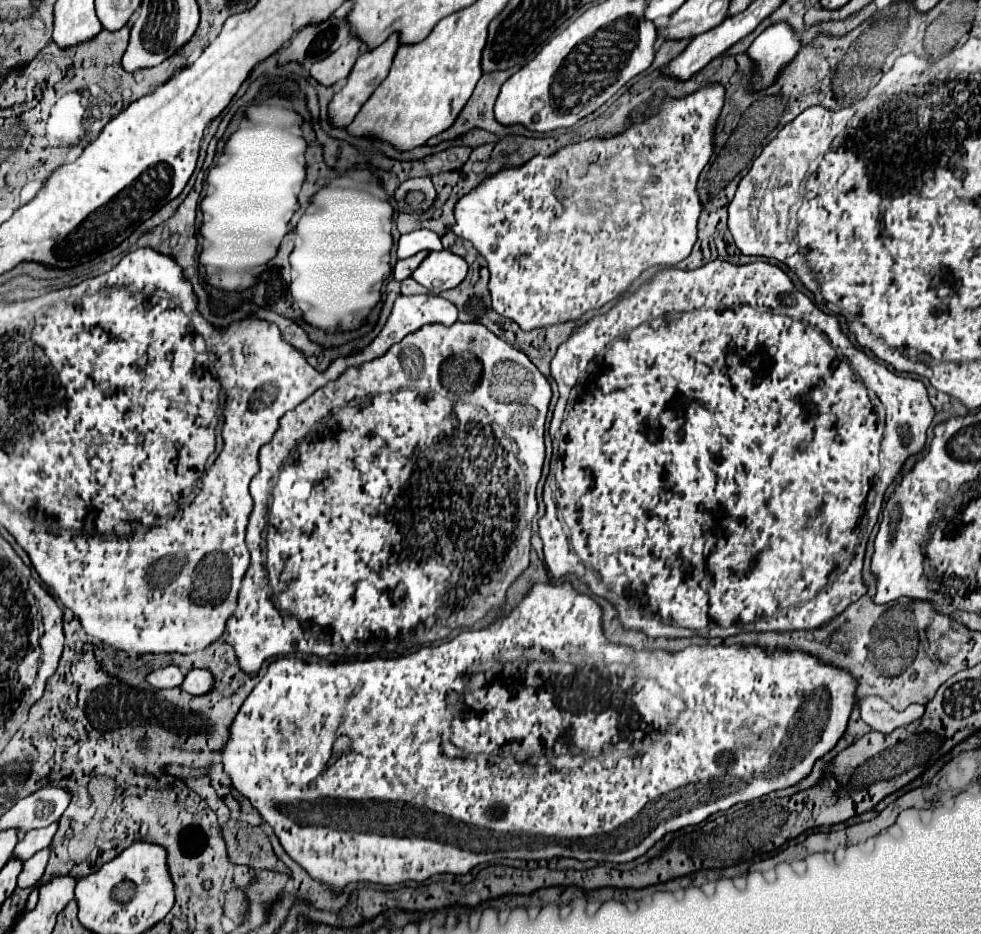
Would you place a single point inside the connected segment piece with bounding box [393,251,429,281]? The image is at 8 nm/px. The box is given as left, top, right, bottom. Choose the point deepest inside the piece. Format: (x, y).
(403, 269)

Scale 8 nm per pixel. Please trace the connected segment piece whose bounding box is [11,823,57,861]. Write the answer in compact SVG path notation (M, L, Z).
M57 823L49 825L49 827L43 827L43 829L33 829L29 831L25 837L19 839L15 851L13 851L13 859L19 859L19 861L27 861L29 857L33 857L37 851L45 849L51 845L51 837L55 835L57 831Z

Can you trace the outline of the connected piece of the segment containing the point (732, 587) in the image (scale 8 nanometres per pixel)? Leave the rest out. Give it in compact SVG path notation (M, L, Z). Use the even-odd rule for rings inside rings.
M717 259L717 261L711 261L703 267L697 267L693 271L679 271L679 269L659 271L647 283L643 283L635 293L621 297L621 301L617 301L607 313L595 315L585 325L577 327L559 345L555 357L551 359L551 377L557 381L559 399L563 399L559 403L565 404L565 419L561 419L561 427L550 428L550 434L553 438L553 457L551 457L551 473L549 473L549 479L543 487L545 515L539 519L539 537L543 541L547 567L555 579L563 579L565 575L571 575L571 573L579 575L579 581L589 585L589 589L595 595L599 595L599 597L603 597L615 605L615 609L619 611L619 619L621 619L621 623L625 623L627 629L645 631L647 637L689 637L691 633L697 633L705 639L709 639L709 637L723 637L725 639L725 637L737 635L741 631L799 631L799 629L815 629L815 627L831 621L833 617L841 615L851 603L859 601L867 591L863 585L863 579L861 579L863 555L865 555L865 545L867 545L869 533L871 533L873 525L877 523L877 515L881 511L883 493L891 485L893 477L899 473L905 459L923 449L923 445L927 441L927 429L929 429L933 415L935 415L935 411L929 403L929 397L927 397L927 389L919 379L891 373L887 365L879 363L877 359L869 357L863 349L855 347L849 341L849 337L841 331L837 317L823 313L807 295L803 295L793 285L791 277L785 271L781 271L777 265L771 265L767 261L757 261L757 263L749 263L749 265L731 265L727 261ZM859 529L865 529L865 541L861 545L863 553L855 553L855 547L859 545L859 539L861 539Z

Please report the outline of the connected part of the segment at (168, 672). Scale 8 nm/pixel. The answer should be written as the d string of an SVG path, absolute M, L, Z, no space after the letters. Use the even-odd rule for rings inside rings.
M169 665L163 669L157 669L153 673L149 673L147 681L155 687L155 689L169 689L169 687L179 687L183 683L185 675L179 671L179 667Z

